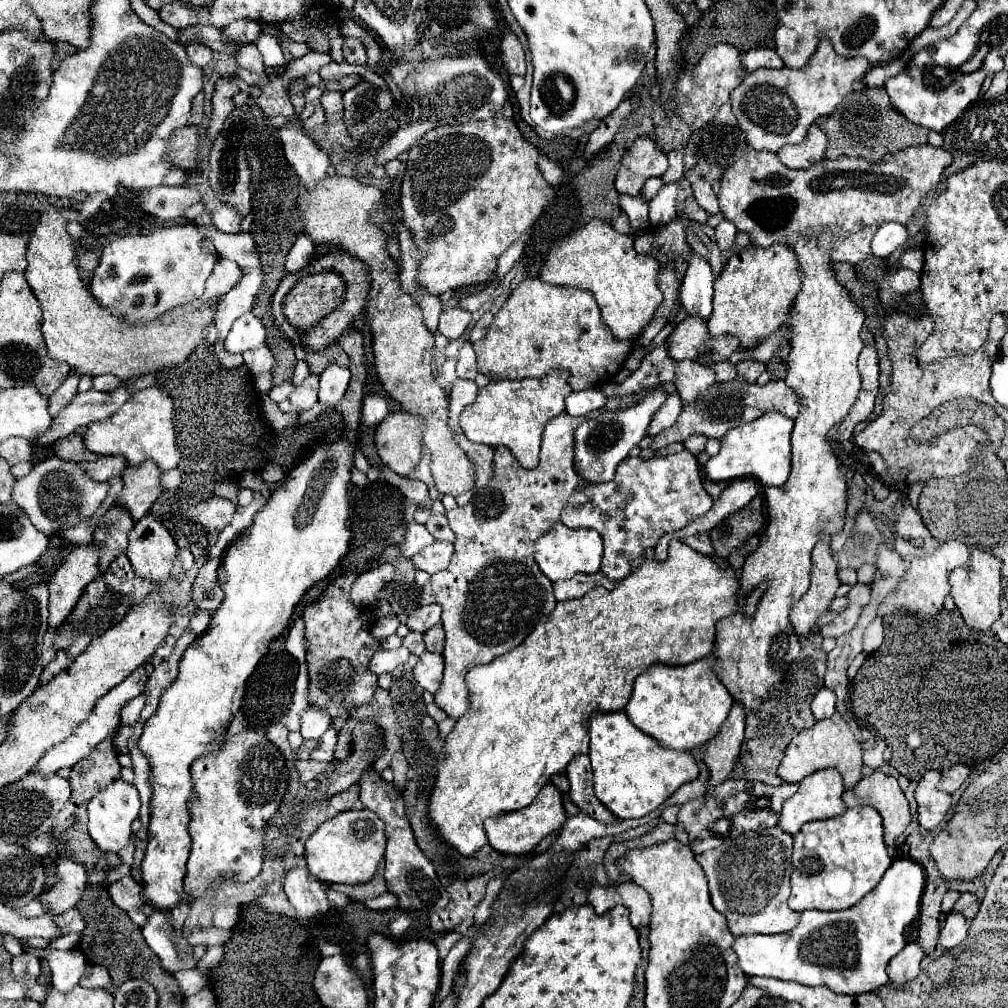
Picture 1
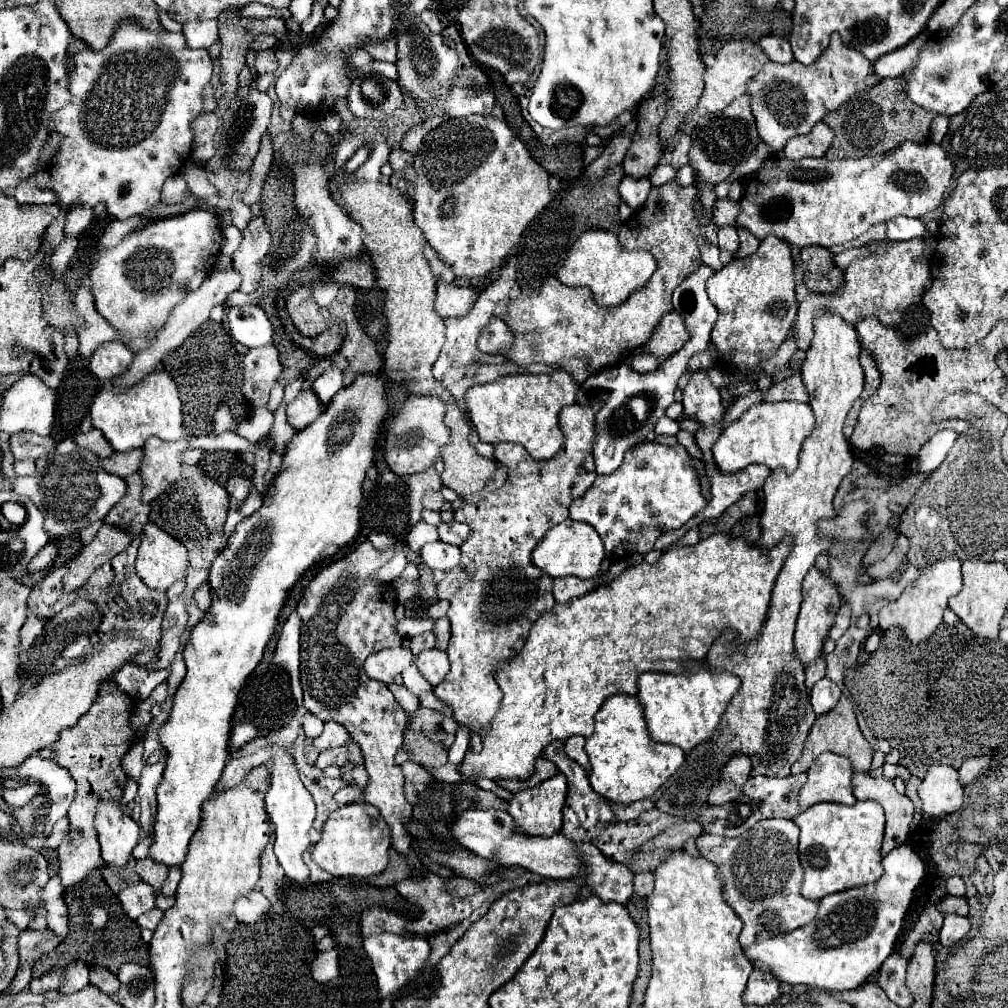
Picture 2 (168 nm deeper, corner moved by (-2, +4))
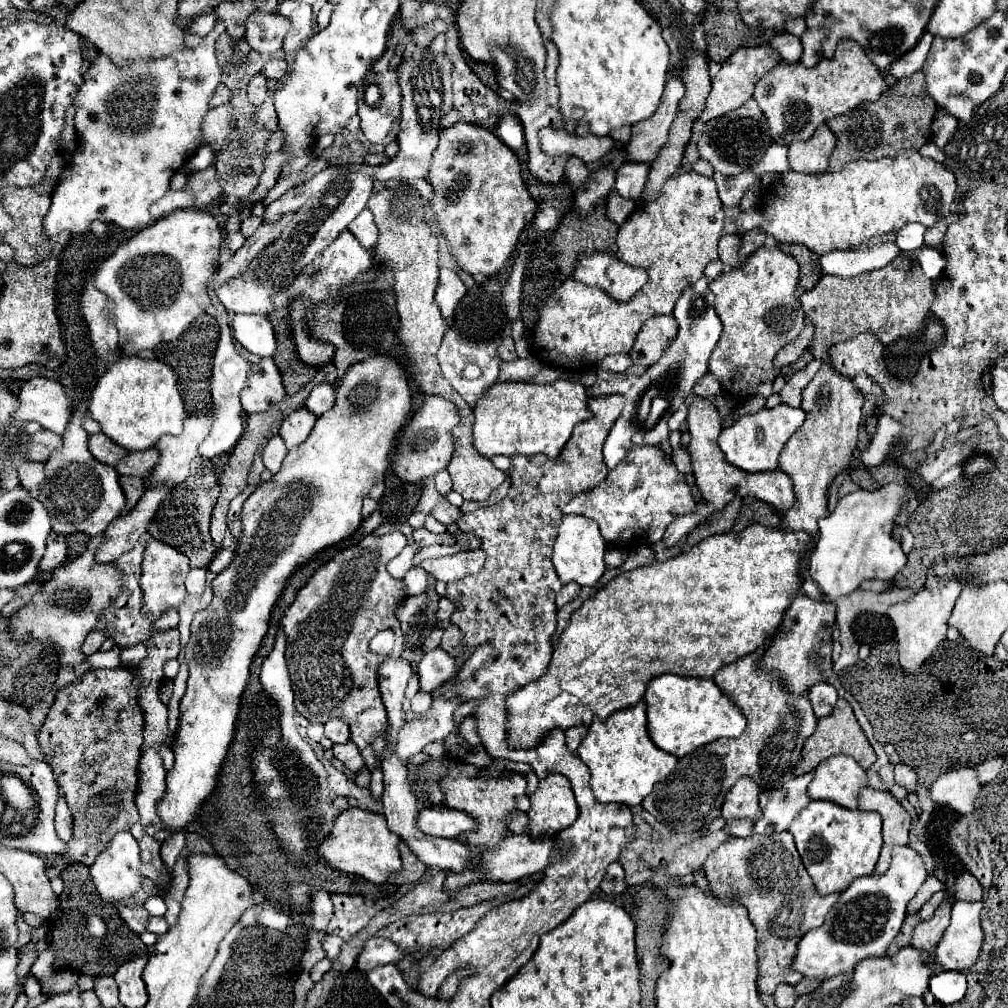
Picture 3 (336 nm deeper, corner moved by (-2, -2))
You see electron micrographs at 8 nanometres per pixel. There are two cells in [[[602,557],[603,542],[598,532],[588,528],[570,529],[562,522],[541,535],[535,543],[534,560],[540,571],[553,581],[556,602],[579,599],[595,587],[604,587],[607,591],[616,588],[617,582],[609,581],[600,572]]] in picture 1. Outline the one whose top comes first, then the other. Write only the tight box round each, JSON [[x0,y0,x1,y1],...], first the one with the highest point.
[[534,522,603,582],[553,572,617,602]]

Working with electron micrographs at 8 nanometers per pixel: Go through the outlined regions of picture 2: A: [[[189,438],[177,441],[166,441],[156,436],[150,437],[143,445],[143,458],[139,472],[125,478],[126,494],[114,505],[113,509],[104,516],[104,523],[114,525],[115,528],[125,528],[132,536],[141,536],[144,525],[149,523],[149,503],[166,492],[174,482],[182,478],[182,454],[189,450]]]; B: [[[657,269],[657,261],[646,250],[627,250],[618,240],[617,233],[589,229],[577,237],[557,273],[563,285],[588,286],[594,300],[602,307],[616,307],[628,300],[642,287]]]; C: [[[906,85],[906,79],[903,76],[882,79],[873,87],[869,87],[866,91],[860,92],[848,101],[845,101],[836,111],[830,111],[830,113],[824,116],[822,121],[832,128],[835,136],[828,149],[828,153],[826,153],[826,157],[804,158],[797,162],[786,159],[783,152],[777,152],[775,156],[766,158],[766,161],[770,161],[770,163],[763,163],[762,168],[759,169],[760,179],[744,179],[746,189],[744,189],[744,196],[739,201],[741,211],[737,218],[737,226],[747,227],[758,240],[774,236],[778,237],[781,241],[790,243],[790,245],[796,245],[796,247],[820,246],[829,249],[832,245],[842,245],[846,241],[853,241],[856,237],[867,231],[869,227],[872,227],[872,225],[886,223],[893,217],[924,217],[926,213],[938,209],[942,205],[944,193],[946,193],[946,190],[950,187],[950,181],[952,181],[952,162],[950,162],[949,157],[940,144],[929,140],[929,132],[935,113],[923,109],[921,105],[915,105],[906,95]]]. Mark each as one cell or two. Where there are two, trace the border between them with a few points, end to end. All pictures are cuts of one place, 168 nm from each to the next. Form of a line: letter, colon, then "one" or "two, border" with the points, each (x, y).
A: two, border (139, 472), (142, 479), (141, 499), (148, 504)
B: one
C: two, border (929, 140), (926, 142), (904, 140), (896, 148), (881, 154), (831, 160), (825, 158)

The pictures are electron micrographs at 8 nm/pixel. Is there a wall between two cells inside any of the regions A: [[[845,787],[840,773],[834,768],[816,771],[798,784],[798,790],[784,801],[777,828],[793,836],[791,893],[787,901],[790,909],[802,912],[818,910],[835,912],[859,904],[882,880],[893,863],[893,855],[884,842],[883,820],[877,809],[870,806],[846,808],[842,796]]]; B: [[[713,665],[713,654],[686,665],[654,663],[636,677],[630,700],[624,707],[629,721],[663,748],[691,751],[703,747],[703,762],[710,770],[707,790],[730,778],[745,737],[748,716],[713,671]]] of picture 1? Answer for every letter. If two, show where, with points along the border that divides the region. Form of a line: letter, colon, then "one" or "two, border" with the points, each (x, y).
A: two, border (847, 808), (840, 814), (827, 819), (822, 818), (806, 822), (792, 835)
B: two, border (735, 702), (730, 707), (717, 732), (703, 747)

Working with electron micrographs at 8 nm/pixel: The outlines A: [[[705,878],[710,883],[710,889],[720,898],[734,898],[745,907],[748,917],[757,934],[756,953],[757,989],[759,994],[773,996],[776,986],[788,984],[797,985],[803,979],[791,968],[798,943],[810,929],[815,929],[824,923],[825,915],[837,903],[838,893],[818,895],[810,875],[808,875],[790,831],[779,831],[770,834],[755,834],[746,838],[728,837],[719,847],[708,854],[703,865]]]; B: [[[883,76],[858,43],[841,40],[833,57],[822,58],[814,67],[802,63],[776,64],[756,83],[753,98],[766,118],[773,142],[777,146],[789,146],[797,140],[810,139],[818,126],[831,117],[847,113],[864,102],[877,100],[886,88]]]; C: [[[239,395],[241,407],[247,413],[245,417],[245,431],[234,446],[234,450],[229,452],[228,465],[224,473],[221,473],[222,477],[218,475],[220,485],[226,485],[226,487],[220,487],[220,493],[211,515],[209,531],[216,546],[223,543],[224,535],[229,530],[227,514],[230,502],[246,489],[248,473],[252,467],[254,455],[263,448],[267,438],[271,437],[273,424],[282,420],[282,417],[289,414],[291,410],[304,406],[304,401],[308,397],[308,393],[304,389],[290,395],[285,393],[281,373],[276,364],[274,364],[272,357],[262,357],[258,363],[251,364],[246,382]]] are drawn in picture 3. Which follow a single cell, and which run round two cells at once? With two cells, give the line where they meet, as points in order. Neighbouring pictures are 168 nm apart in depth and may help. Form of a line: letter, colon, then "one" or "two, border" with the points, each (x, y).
A: one
B: one
C: two, border (286, 393), (282, 400), (273, 403), (267, 409), (247, 414)

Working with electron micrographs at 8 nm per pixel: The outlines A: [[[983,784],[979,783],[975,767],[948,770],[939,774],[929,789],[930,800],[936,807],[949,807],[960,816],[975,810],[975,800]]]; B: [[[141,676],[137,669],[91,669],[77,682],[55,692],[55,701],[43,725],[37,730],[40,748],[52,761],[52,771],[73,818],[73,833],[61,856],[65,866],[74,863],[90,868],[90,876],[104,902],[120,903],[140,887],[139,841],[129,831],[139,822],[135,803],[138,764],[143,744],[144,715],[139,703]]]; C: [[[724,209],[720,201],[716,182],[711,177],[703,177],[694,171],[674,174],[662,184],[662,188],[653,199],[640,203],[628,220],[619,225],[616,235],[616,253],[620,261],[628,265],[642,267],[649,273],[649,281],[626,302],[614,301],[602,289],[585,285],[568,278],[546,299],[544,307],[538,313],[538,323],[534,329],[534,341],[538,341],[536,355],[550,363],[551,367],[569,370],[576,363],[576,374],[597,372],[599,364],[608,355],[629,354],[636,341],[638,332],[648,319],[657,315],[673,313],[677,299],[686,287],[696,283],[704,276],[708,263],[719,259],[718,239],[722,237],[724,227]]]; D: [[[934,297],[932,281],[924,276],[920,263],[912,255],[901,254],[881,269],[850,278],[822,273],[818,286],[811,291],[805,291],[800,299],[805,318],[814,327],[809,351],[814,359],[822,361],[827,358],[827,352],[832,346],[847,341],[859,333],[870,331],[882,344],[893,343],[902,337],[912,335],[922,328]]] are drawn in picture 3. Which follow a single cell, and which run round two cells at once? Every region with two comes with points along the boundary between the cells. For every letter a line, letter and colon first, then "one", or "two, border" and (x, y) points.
A: one
B: two, border (128, 830), (120, 830), (96, 856), (90, 866)
C: one
D: one

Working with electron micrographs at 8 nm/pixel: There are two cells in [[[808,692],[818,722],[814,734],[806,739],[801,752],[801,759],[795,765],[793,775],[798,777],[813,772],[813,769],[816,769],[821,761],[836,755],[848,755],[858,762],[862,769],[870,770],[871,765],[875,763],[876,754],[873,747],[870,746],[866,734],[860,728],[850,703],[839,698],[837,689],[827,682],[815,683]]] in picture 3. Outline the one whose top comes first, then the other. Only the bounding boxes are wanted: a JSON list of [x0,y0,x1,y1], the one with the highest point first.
[[808,682,839,718],[793,698,876,777]]

